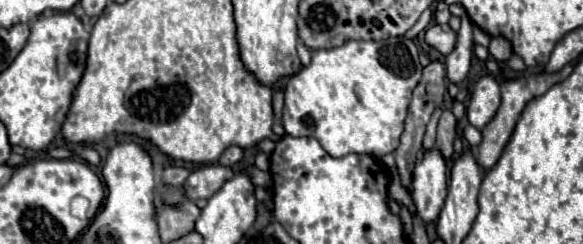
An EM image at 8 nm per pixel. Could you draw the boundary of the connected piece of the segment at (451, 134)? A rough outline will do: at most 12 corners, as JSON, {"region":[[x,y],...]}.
{"region":[[443,110],[437,126],[437,148],[453,154],[455,116]]}

